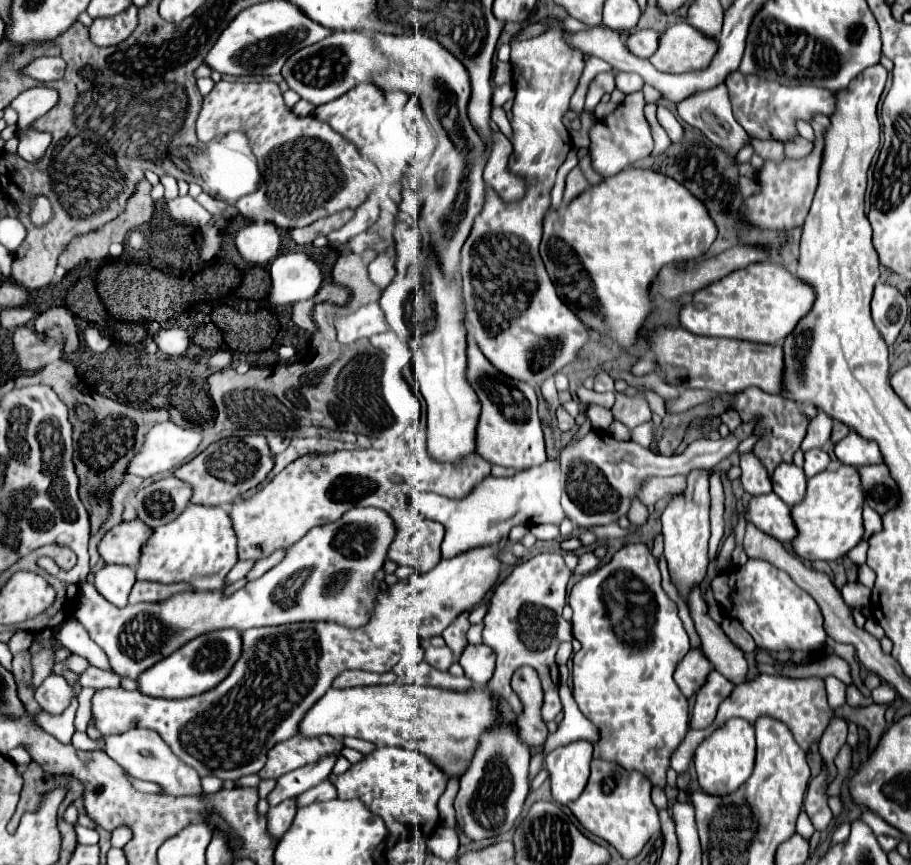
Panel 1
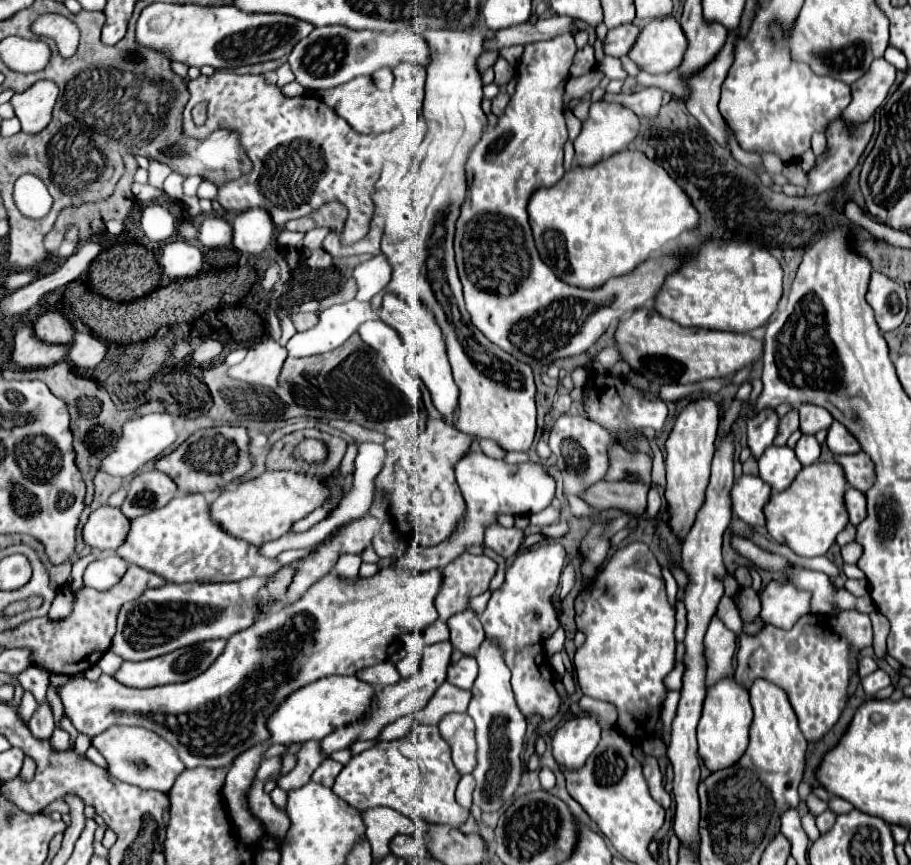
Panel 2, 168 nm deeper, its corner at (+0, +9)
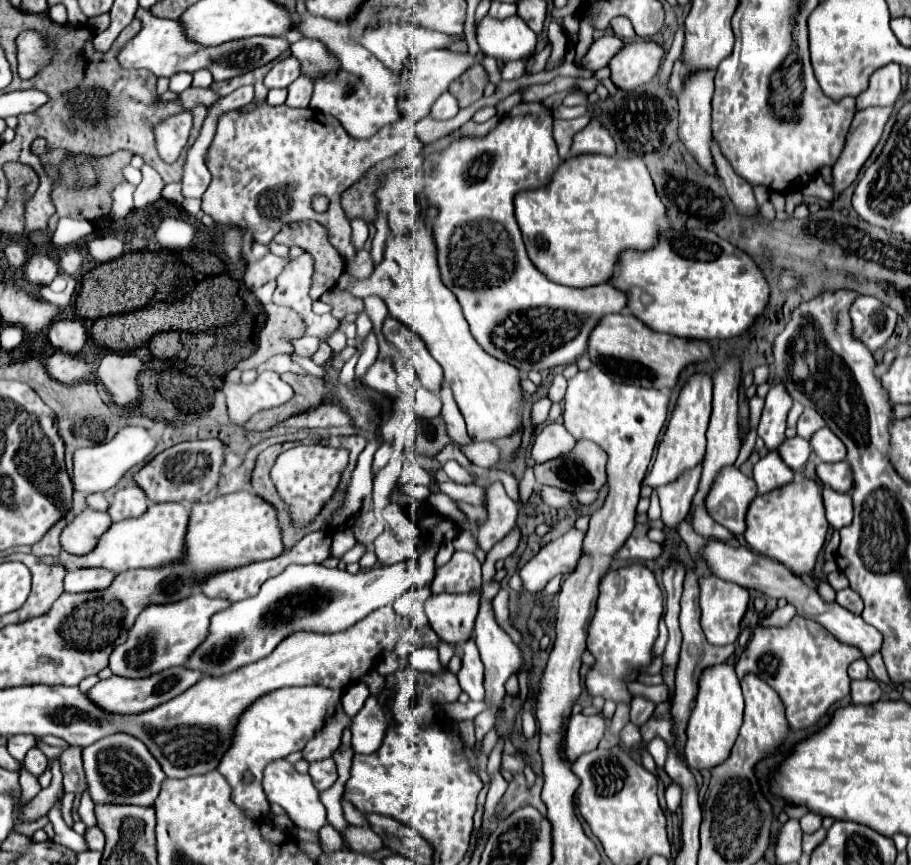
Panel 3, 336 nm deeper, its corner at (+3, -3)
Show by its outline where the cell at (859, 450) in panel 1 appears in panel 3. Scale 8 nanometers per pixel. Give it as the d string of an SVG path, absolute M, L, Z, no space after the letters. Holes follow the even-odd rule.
M827 426L813 434L811 446L823 462L841 462L847 458L845 444L841 444L841 440Z

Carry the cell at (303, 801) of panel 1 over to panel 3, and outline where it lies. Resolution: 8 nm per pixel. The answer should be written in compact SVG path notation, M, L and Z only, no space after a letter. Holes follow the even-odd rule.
M333 758L319 760L309 766L309 776L313 778L313 786L317 790L327 790L337 780L337 766L333 764Z

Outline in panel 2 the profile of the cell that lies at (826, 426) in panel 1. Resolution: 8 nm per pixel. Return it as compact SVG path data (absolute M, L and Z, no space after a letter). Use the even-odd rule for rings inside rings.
M802 404L798 410L800 410L802 434L816 434L818 430L826 430L834 420L826 408L816 406L816 404Z

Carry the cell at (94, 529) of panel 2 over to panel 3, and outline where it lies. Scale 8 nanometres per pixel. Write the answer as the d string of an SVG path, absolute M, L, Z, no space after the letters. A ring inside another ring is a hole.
M91 508L83 510L61 534L61 546L65 552L75 556L89 554L97 540L103 536L105 528L109 528L111 520L105 512L95 512Z

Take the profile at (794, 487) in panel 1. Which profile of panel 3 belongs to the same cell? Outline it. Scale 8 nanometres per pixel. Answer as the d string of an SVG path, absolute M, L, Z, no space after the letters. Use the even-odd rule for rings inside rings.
M769 452L761 458L753 468L753 478L757 482L759 494L771 492L773 488L781 488L793 480L793 472L785 466L777 452Z

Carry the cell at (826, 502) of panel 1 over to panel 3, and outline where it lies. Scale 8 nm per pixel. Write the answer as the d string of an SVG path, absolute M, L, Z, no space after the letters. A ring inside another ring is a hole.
M817 480L791 482L769 494L757 496L751 502L749 512L747 512L745 540L751 546L751 550L763 556L767 554L773 560L779 560L797 576L813 578L821 598L827 602L833 602L835 590L813 576L817 556L823 550L825 540L827 540L827 532L829 532L829 522L825 520L825 504L821 500L821 486L817 484Z

